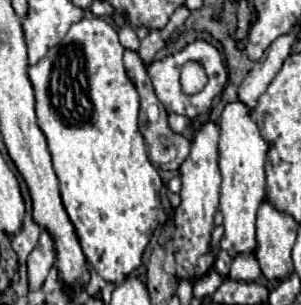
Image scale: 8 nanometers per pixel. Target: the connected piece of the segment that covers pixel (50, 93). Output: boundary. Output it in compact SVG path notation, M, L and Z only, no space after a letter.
M83 18L79 20L77 24L73 24L67 32L67 36L63 38L63 42L55 48L49 50L49 54L45 56L45 60L39 60L35 66L29 66L29 78L31 78L31 84L33 84L33 90L35 90L35 110L37 110L37 120L39 120L39 128L43 130L45 138L47 138L47 144L49 144L49 152L51 152L51 158L53 158L53 168L55 168L55 174L61 182L61 198L63 198L63 206L77 230L77 236L79 236L79 242L81 242L81 248L83 248L83 254L85 258L89 260L89 264L93 266L93 270L103 276L107 282L113 282L113 284L121 284L135 268L141 266L141 256L143 256L143 250L145 246L149 244L155 228L159 226L159 210L161 210L161 196L159 196L159 190L161 190L161 176L157 172L157 168L149 162L147 158L147 150L145 150L145 142L143 142L143 136L137 128L137 114L139 114L139 94L133 86L133 82L129 80L127 72L125 72L125 66L123 66L123 46L117 38L117 28L101 18Z

